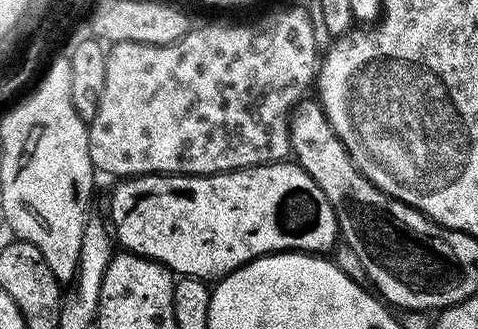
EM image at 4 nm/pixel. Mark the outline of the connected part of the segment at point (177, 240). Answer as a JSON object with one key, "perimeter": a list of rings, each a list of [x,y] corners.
{"perimeter":[[[282,161],[280,163],[264,163],[258,167],[244,167],[238,171],[225,171],[221,175],[134,175],[120,180],[121,183],[109,195],[108,222],[111,224],[111,234],[118,244],[126,251],[132,251],[135,255],[142,255],[144,259],[156,259],[168,267],[177,277],[191,279],[203,279],[206,281],[220,281],[225,276],[238,271],[243,265],[247,265],[252,259],[261,255],[276,255],[278,251],[304,251],[306,253],[332,252],[339,232],[337,229],[337,214],[327,201],[323,189],[306,173],[304,166],[297,161]]]}

